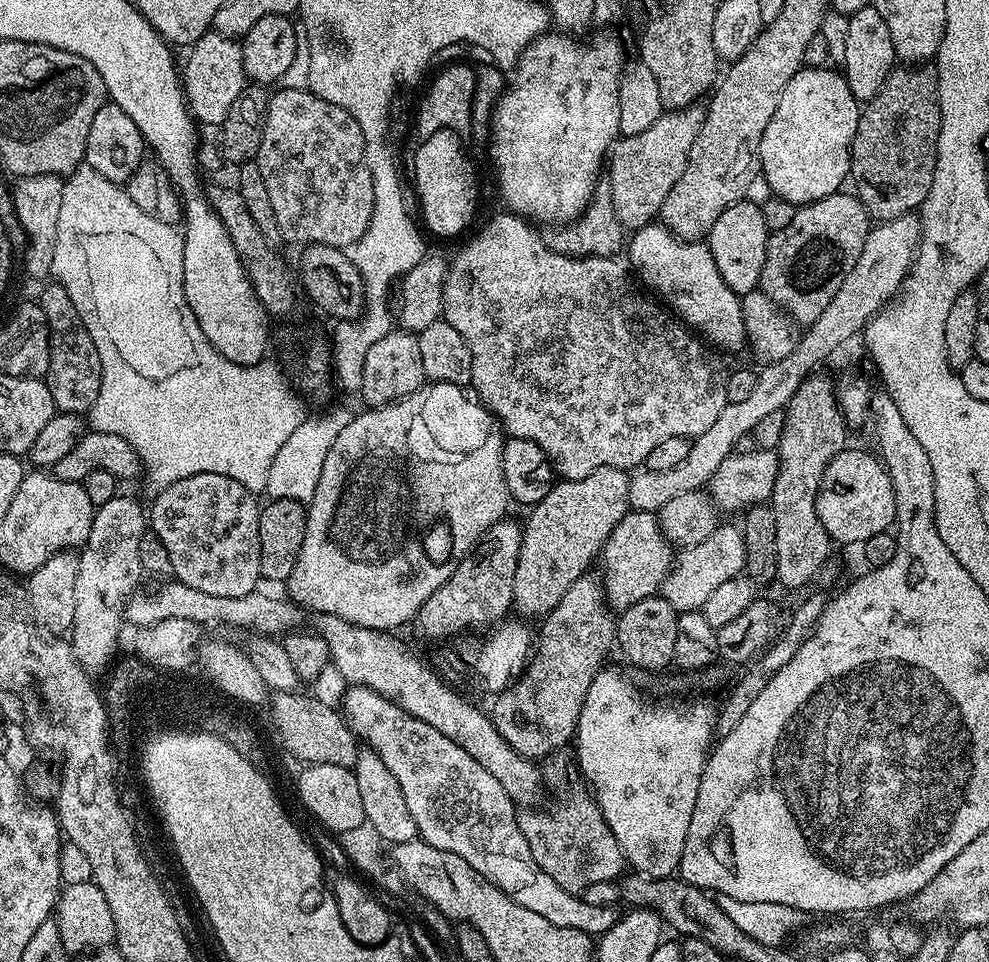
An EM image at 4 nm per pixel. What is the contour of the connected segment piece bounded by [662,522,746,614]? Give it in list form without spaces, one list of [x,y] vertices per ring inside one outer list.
[[[728,522],[721,523],[719,528],[706,538],[706,542],[698,542],[698,546],[690,546],[683,549],[675,557],[673,566],[664,579],[662,599],[674,606],[677,614],[681,612],[699,612],[704,607],[706,598],[730,582],[730,578],[741,575],[746,562],[746,546],[744,545],[744,534],[739,527],[736,528]]]

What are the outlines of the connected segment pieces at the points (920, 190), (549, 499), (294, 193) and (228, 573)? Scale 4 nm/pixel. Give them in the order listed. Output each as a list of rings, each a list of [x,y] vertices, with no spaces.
[[[897,66],[886,78],[882,90],[873,100],[861,107],[858,130],[852,139],[851,183],[856,183],[855,195],[859,196],[869,217],[883,222],[899,216],[915,213],[930,194],[930,182],[934,182],[936,147],[940,133],[940,107],[938,106],[938,82],[932,66]]]
[[[599,468],[594,474],[586,474],[586,478],[577,480],[561,479],[553,483],[550,494],[542,498],[542,502],[531,505],[528,524],[523,525],[524,537],[522,550],[518,554],[518,570],[514,573],[514,598],[512,603],[521,617],[537,616],[543,618],[562,602],[562,594],[570,590],[570,586],[578,578],[589,571],[592,563],[597,563],[603,553],[604,544],[610,538],[614,526],[622,522],[624,515],[630,510],[630,476],[622,468]]]
[[[307,87],[284,88],[268,97],[266,126],[262,130],[262,146],[258,146],[255,164],[262,170],[262,182],[270,194],[276,231],[292,244],[321,244],[351,249],[366,234],[374,210],[374,186],[364,157],[364,139],[358,122],[342,110],[308,91]]]
[[[194,474],[190,478],[182,478],[170,486],[166,486],[161,492],[155,493],[152,508],[150,504],[150,532],[151,535],[157,536],[166,546],[166,554],[170,554],[170,566],[172,567],[172,576],[179,583],[186,586],[194,586],[194,590],[202,590],[202,594],[212,594],[214,598],[242,598],[249,596],[252,592],[257,591],[261,583],[260,574],[260,543],[258,542],[258,522],[260,521],[260,509],[262,507],[257,493],[246,490],[242,482],[234,482],[234,478],[226,478],[226,474]]]

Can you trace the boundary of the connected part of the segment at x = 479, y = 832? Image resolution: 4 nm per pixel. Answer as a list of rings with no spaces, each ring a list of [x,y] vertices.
[[[361,684],[351,685],[344,696],[342,715],[348,721],[348,727],[367,747],[372,748],[386,762],[390,774],[398,778],[398,786],[402,786],[402,794],[406,797],[406,806],[410,806],[410,814],[414,814],[416,831],[419,839],[430,846],[438,846],[438,850],[450,850],[450,854],[458,854],[458,858],[466,858],[482,878],[498,886],[518,906],[526,906],[526,910],[534,910],[542,918],[568,918],[564,916],[583,917],[588,904],[573,893],[562,890],[546,870],[534,862],[534,854],[530,854],[530,846],[520,829],[517,805],[502,790],[502,782],[496,781],[490,770],[482,770],[458,742],[450,742],[442,730],[434,730],[434,726],[426,726],[422,718],[414,718],[402,710],[394,702],[390,702],[382,694],[370,690]]]

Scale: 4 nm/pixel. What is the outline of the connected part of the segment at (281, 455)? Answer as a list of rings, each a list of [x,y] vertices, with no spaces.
[[[334,408],[322,416],[305,417],[298,429],[286,438],[285,445],[278,450],[277,457],[267,472],[265,493],[271,499],[293,500],[296,503],[306,504],[312,500],[330,446],[334,444],[343,427],[349,425],[351,417],[351,411],[344,408]]]

